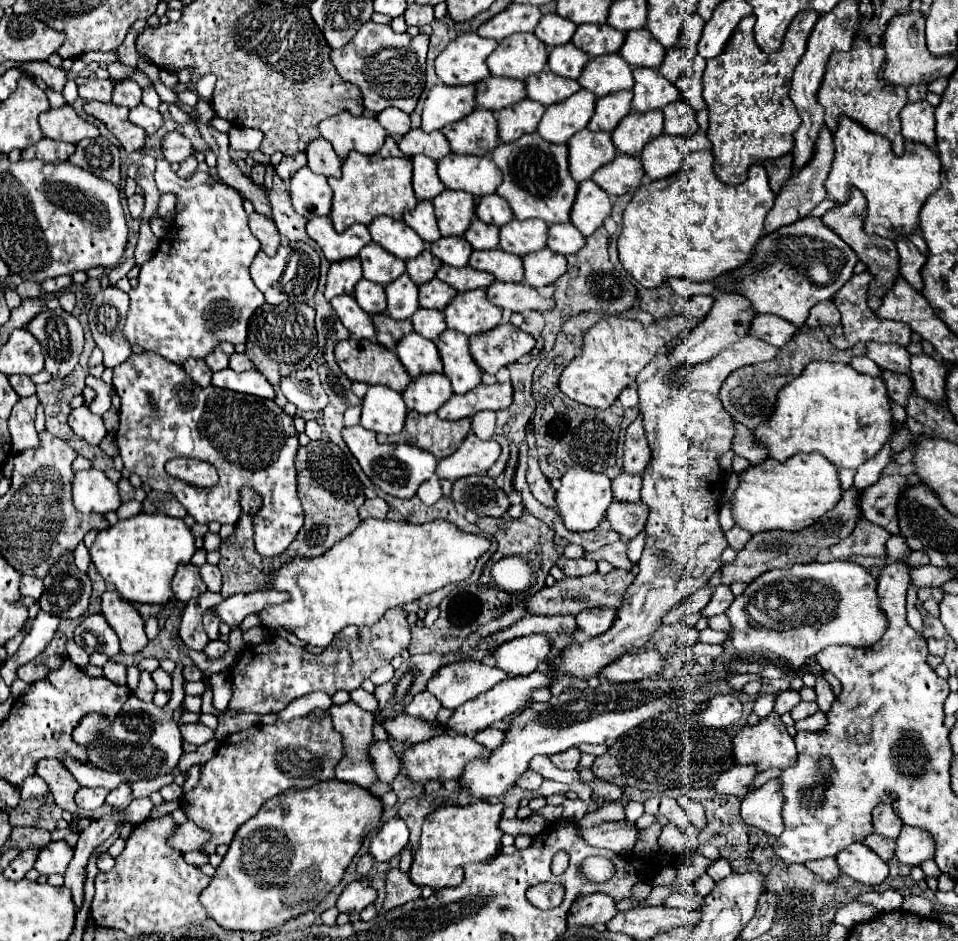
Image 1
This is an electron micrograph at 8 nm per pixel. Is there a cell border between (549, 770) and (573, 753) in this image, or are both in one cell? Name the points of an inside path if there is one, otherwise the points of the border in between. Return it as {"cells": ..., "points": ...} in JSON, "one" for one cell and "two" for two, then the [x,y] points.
{"cells":"two","points":[[550,757],[550,760],[558,768],[563,768],[571,771],[576,769]]}

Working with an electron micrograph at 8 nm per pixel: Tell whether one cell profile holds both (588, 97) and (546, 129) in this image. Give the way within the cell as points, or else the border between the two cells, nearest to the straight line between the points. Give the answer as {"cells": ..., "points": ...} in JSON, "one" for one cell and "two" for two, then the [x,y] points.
{"cells":"one","points":[[551,125]]}

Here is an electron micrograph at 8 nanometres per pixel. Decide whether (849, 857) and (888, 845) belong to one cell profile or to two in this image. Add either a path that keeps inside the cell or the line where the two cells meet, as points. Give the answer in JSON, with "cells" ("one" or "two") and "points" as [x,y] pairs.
{"cells":"two","points":[[861,842],[864,843],[868,848],[871,848],[876,854],[878,854],[878,856],[880,856],[880,858],[882,858],[884,862],[888,863]]}

